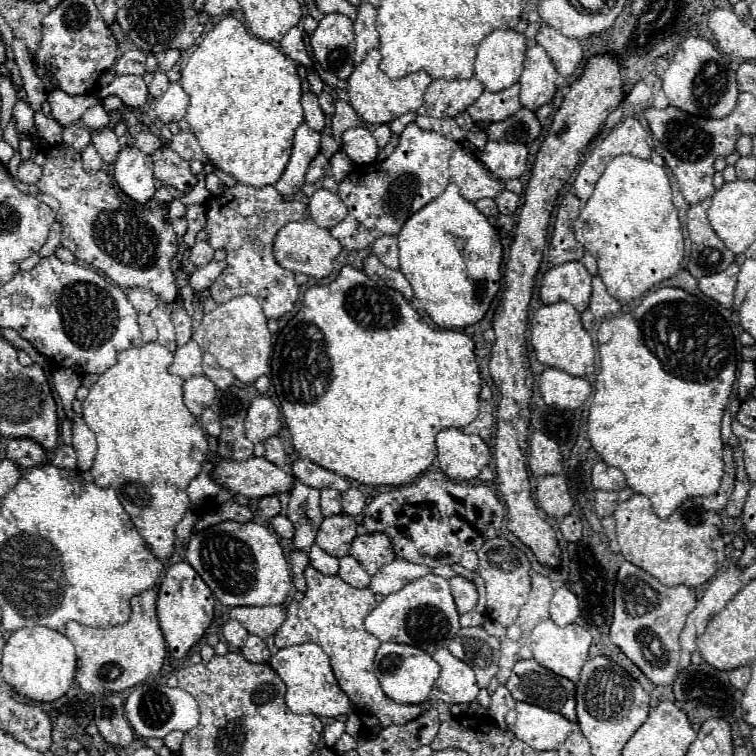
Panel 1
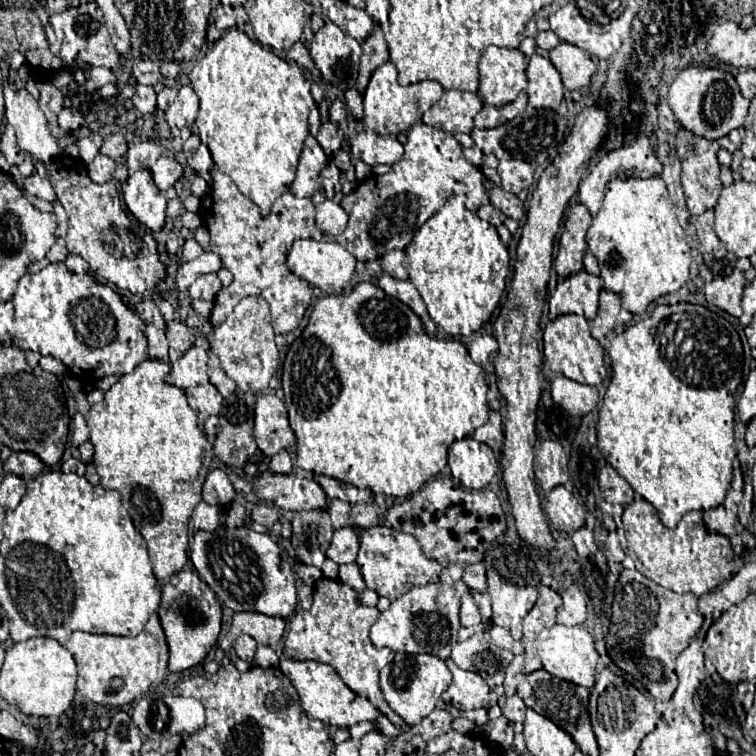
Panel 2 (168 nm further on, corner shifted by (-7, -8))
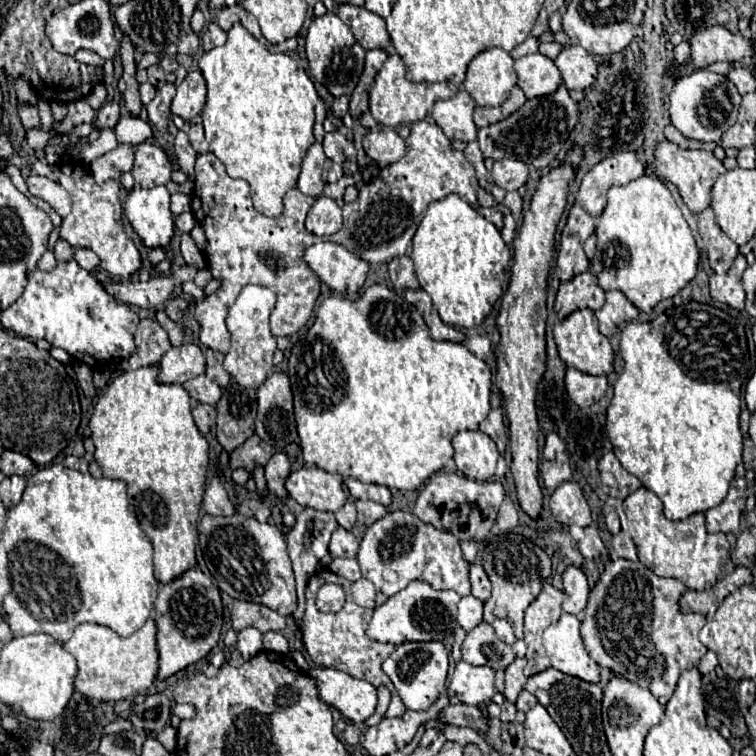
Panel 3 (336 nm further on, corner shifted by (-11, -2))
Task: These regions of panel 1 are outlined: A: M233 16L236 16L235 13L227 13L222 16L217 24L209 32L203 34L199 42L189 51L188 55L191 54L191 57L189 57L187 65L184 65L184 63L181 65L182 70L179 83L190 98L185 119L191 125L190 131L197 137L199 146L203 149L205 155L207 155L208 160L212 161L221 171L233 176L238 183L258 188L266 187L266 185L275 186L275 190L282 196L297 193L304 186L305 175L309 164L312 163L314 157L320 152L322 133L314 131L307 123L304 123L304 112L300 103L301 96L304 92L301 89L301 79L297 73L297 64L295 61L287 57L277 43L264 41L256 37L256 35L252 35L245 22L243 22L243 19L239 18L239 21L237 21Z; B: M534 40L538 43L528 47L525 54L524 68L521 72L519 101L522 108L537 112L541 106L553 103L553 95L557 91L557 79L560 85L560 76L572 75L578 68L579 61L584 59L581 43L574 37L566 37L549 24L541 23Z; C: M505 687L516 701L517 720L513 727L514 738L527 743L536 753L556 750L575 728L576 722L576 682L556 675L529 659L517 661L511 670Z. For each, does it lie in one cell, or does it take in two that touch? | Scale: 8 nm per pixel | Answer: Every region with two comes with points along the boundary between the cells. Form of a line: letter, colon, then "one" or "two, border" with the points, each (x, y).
A: two, border (303, 123), (293, 133), (289, 158), (284, 170), (274, 183), (275, 185)
B: two, border (538, 44), (544, 48), (560, 75)
C: two, border (516, 702), (530, 702), (550, 710), (556, 710), (574, 723)

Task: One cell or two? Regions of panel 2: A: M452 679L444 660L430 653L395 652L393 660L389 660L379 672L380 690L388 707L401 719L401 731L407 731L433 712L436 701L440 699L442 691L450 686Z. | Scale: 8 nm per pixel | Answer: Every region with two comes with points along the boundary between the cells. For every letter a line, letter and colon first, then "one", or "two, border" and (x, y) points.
A: one

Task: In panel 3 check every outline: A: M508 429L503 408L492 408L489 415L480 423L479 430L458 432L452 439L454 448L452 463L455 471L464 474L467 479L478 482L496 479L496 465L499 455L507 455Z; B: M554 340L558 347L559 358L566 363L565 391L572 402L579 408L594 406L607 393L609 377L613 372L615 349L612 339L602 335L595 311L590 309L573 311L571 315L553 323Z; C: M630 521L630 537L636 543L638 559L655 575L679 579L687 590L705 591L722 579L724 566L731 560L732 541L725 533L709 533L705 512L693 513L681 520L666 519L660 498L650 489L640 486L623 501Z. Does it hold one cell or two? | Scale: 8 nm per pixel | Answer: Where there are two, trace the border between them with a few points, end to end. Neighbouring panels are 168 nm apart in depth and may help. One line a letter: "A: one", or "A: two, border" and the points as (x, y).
A: two, border (479, 430), (491, 439), (500, 454)
B: two, border (574, 369), (577, 368), (594, 375), (603, 374), (608, 377)
C: one

